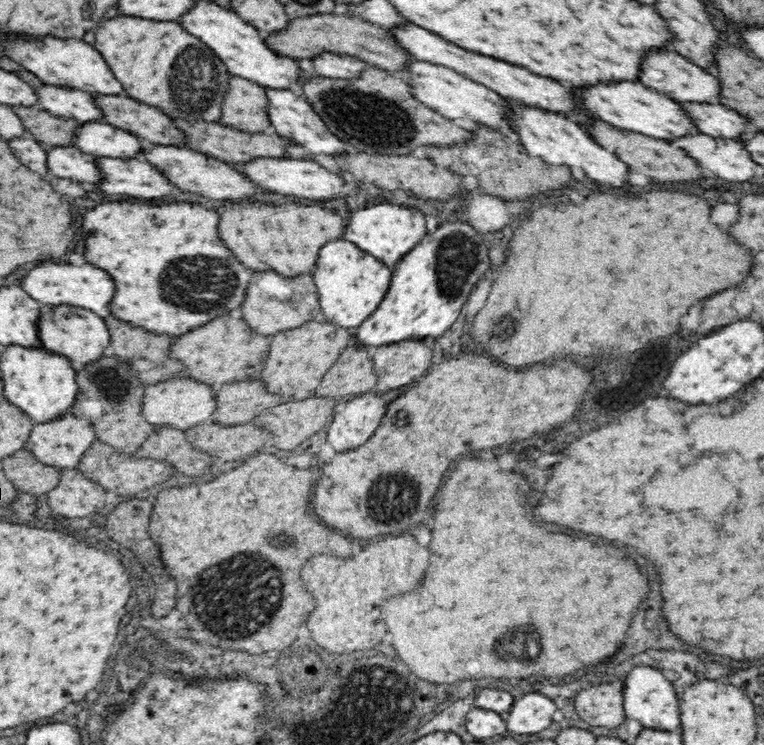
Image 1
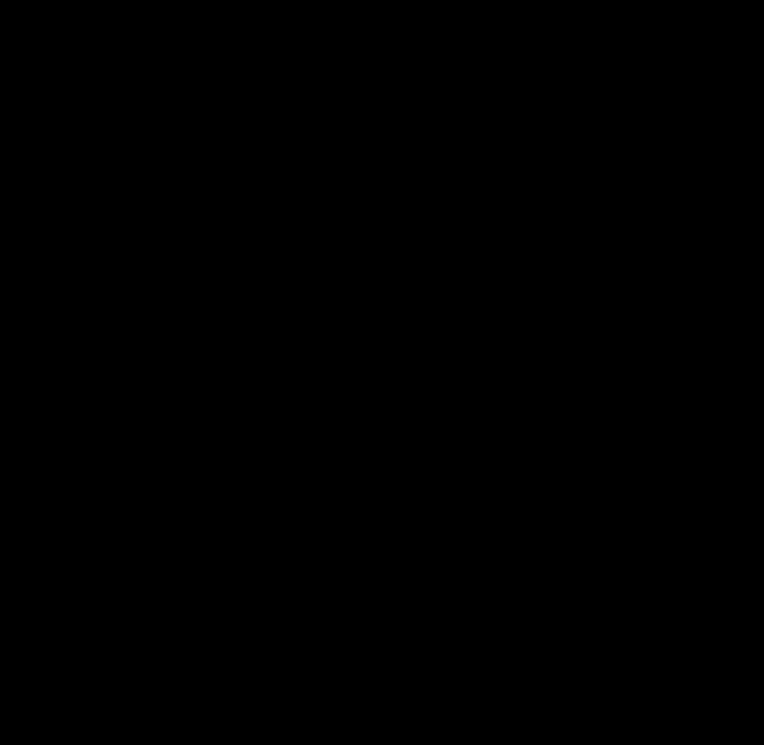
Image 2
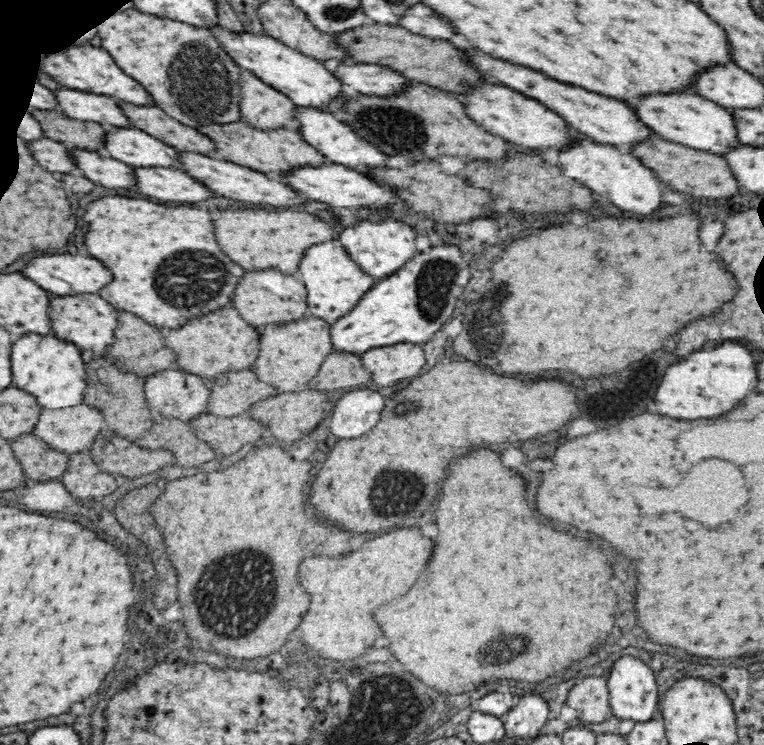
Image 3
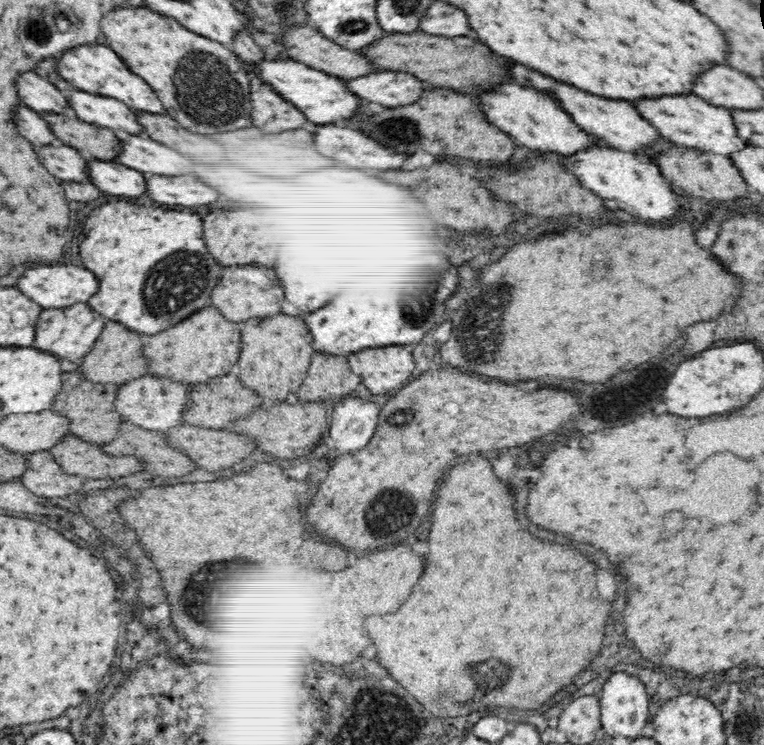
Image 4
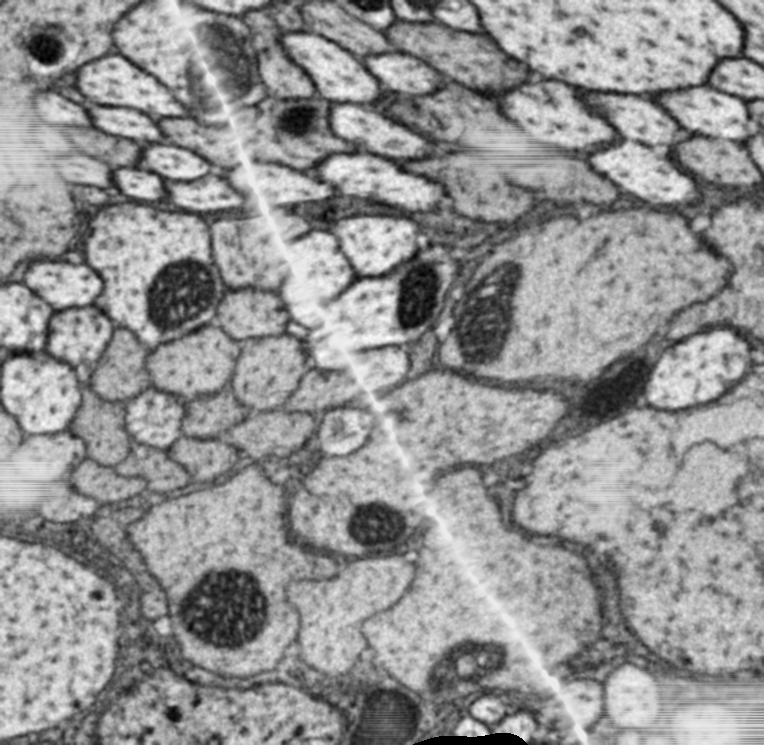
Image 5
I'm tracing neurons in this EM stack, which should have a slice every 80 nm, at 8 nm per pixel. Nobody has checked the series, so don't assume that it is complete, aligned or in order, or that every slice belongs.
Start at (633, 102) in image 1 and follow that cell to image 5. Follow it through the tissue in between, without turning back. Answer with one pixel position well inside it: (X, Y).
(715, 113)

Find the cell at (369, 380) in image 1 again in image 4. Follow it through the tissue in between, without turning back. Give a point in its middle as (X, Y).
(330, 378)

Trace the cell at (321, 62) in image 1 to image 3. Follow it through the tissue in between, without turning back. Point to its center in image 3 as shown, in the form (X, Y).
(374, 80)

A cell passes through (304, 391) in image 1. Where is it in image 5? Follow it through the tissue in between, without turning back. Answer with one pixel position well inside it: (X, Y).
(267, 371)

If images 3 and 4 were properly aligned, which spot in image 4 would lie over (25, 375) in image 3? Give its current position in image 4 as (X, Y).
(0, 381)

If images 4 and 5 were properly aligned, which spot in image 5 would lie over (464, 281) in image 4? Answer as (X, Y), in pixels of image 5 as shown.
(474, 267)

